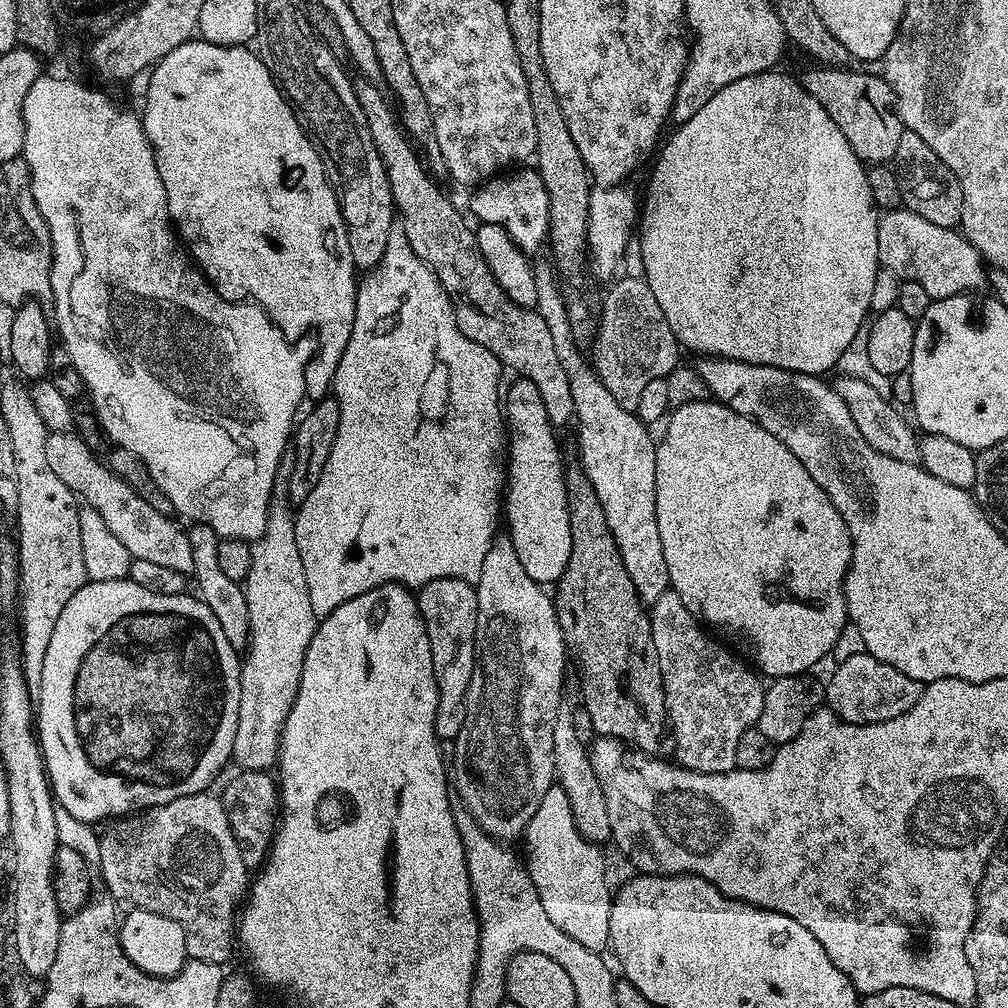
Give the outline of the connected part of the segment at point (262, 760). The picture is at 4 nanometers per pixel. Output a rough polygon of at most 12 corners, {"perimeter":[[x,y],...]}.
{"perimeter":[[273,491],[243,580],[249,636],[242,692],[256,740],[235,763],[277,763],[318,618]]}

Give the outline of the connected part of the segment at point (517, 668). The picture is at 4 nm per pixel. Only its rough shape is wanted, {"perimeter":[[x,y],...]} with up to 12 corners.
{"perimeter":[[497,534],[454,788],[523,837],[554,787],[564,635]]}

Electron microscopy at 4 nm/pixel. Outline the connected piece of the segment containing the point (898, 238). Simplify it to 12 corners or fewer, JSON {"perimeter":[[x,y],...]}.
{"perimeter":[[899,207],[878,219],[880,267],[933,300],[985,287],[956,228]]}

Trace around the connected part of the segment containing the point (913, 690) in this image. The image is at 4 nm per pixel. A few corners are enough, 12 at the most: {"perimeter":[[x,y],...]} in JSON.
{"perimeter":[[869,652],[837,663],[824,699],[877,724],[918,702],[921,681]]}

